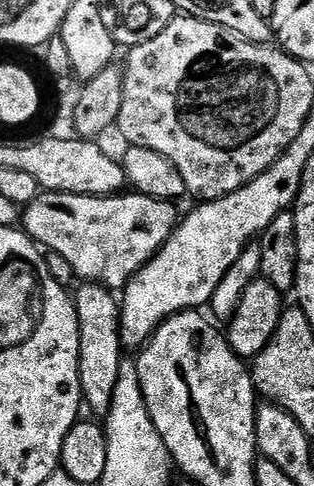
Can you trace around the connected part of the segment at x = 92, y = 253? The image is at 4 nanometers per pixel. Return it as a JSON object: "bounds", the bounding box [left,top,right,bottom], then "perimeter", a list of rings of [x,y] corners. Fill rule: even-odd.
{"bounds":[21,193,181,289],"perimeter":[[[40,193],[22,212],[21,227],[40,248],[61,253],[80,280],[122,289],[169,241],[181,222],[174,202],[134,193],[89,197]]]}

